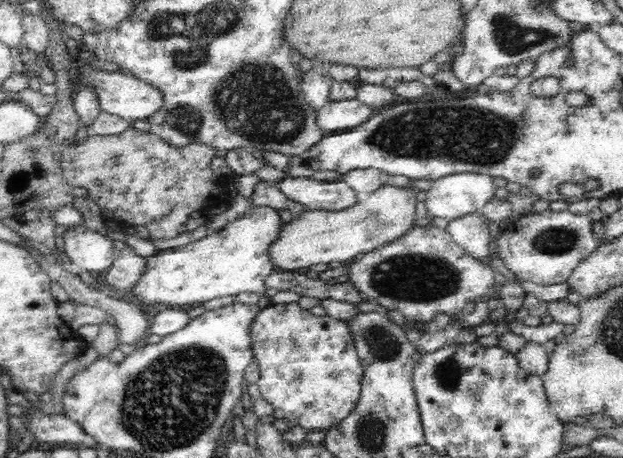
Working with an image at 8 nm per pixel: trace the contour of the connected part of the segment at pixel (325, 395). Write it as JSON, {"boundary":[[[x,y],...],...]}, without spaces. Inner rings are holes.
{"boundary":[[[299,303],[269,304],[255,316],[251,324],[253,356],[260,368],[260,398],[273,406],[272,419],[285,427],[299,425],[307,431],[329,430],[356,405],[360,397],[362,378],[365,372],[357,349],[355,337],[344,320],[329,315],[315,316],[309,309],[301,308]]]}

